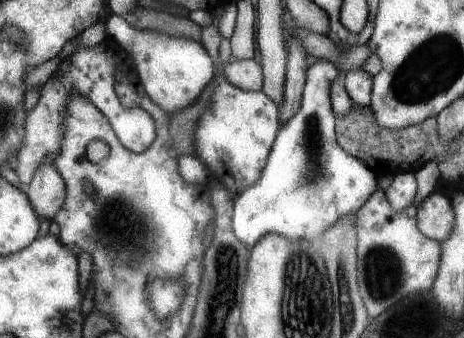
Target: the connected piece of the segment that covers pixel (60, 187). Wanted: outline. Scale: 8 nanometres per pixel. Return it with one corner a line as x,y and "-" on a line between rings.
43,161
37,167
32,181
25,186
25,191
35,210
50,222
62,207
67,194
65,181
52,161

